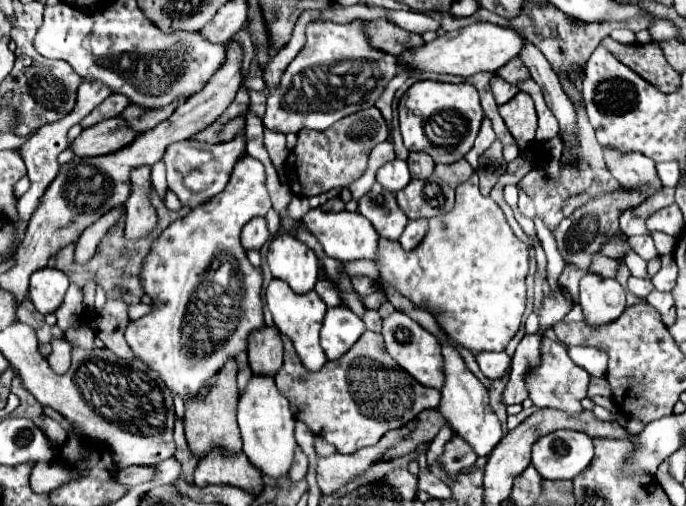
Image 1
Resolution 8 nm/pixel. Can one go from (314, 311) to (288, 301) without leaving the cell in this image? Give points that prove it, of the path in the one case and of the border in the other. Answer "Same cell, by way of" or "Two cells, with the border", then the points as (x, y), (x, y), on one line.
Same cell, by way of (301, 309)

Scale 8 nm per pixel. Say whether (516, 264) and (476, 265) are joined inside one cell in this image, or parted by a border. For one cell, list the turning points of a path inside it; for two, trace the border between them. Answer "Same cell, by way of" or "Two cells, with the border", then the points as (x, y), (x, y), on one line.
Same cell, by way of (496, 262)

